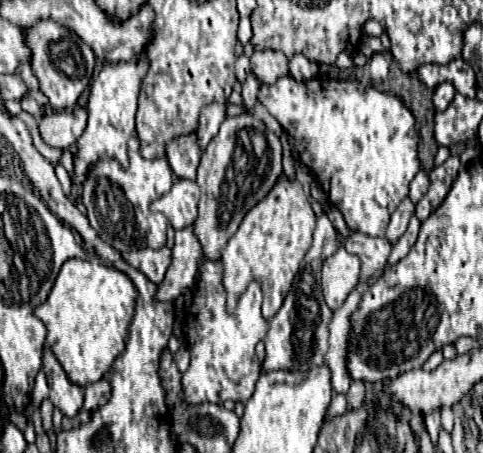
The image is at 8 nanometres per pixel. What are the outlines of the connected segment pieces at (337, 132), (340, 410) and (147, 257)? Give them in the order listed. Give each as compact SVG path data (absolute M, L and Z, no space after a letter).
M283 76L271 86L261 86L259 102L277 118L283 130L293 136L299 160L311 170L315 180L323 184L329 202L343 212L347 226L369 236L385 236L391 212L407 196L411 180L421 170L417 156L419 132L415 128L415 116L405 102L391 92L381 92L371 84L361 84L359 80L323 78L321 82L315 78L297 82L291 76Z
M342 393L334 394L332 396L331 404L327 410L326 420L333 416L341 415L347 411L346 396Z
M163 246L159 250L151 250L151 248L143 248L143 250L133 250L133 252L125 252L123 254L125 262L129 264L131 258L131 266L141 270L151 282L159 284L171 264L171 248Z

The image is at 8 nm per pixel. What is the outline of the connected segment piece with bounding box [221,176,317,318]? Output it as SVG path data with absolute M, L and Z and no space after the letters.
M281 176L269 194L255 204L239 224L239 230L231 236L221 252L225 266L223 286L227 290L227 310L231 312L251 280L257 280L263 288L263 316L271 318L283 304L293 278L305 252L311 248L311 234L315 230L317 216L311 208L309 198L297 178Z

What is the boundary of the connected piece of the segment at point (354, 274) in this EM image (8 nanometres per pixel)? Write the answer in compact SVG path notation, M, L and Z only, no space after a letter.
M339 248L331 258L323 262L321 286L325 302L331 310L339 308L345 302L349 292L359 282L359 272L361 272L359 256L347 254L345 248Z

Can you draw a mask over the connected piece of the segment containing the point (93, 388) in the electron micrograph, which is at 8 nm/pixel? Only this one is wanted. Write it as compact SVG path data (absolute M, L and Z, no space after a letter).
M99 380L95 384L89 384L85 388L85 404L83 404L83 408L87 412L91 412L91 410L103 406L107 402L107 398L109 398L109 390L111 388L109 388L109 382L107 380Z

